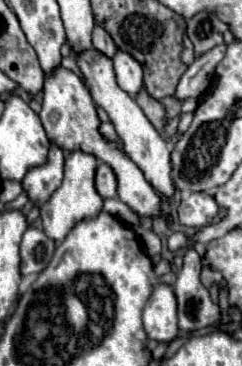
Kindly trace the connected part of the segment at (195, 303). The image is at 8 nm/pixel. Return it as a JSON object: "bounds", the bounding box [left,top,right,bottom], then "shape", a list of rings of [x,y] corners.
{"bounds":[174,248,222,332],"shape":[[[188,248],[184,256],[184,268],[174,282],[178,298],[178,326],[184,332],[192,332],[204,326],[212,326],[222,320],[222,310],[212,302],[208,288],[200,282],[200,256],[194,248]]]}

